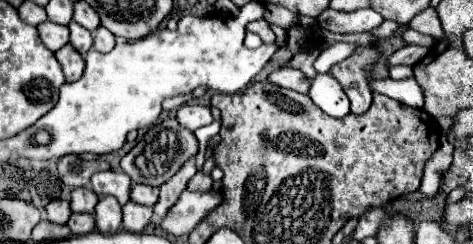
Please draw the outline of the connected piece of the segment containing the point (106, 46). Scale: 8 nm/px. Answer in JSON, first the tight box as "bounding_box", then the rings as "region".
{"bounding_box":[94,28,114,52],"region":[[[98,28],[94,32],[94,48],[98,52],[110,52],[114,48],[114,34],[106,28]]]}

